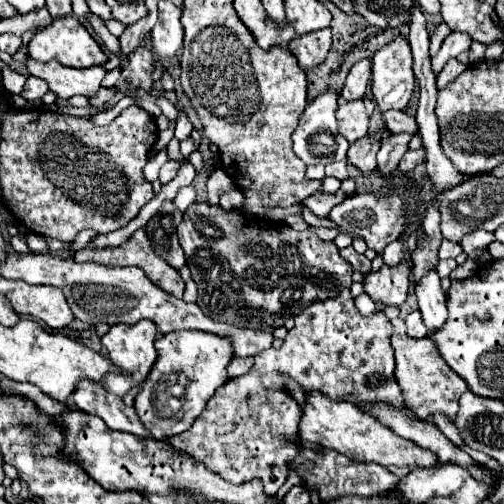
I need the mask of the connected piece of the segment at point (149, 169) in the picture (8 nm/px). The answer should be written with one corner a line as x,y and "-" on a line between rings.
163,149
163,151
160,151
154,159
148,161
143,170
146,180
151,183
157,180
159,176
159,170
167,160
167,150

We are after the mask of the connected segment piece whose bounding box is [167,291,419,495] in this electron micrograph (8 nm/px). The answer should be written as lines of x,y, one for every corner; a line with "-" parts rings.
343,291
335,299
327,299
323,303
313,303
305,311
295,317
295,327
287,333
281,349
267,349
255,357
255,365
241,377
229,379
223,383
205,411
195,419
193,427
185,433
169,437
169,445
177,451
191,455
195,461
211,467
211,471
223,475
223,479
231,483
245,483
247,479
261,479
267,495
275,495
279,487
287,479
289,463
299,455
299,413
297,401
287,393
287,379
297,381
307,393
319,391
331,401
351,401
359,407
385,403
395,409
407,411
411,419
419,419
411,407
407,407
401,387
395,381
395,359
391,351
391,321
383,313
375,313
371,317
363,317
349,291

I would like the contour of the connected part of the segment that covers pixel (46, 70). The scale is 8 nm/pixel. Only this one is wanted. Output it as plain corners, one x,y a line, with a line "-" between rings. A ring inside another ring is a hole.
27,59
25,67
33,77
47,81
49,91
53,91
59,99
69,99
73,95
85,95
85,97
95,95
107,73
103,71
103,67
73,69
73,67
63,67
57,61
41,63
35,59

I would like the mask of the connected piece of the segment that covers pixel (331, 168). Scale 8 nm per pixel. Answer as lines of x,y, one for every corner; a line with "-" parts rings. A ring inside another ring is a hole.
342,160
327,165
325,168
325,173
327,176
333,176
340,181
347,179
349,177
347,171
347,161

